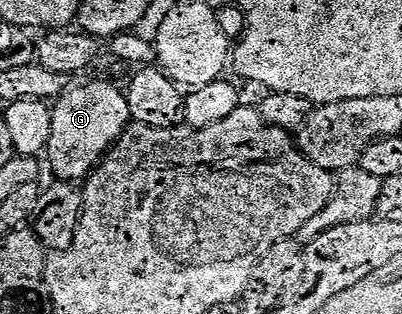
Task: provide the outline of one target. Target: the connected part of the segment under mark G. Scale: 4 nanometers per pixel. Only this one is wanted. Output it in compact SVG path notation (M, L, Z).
M86 80L83 84L71 83L58 100L52 104L52 130L44 149L44 156L50 159L54 172L63 176L66 182L82 182L98 167L103 156L113 148L118 137L126 131L131 123L130 107L126 93L117 88L110 80Z

